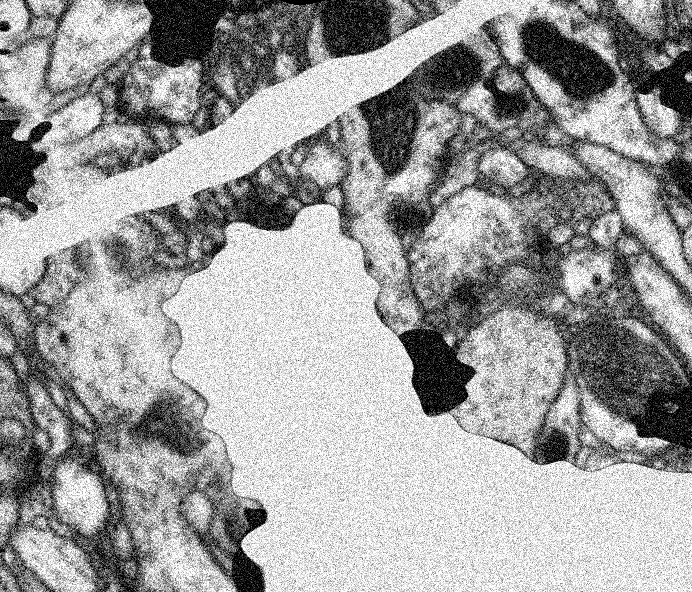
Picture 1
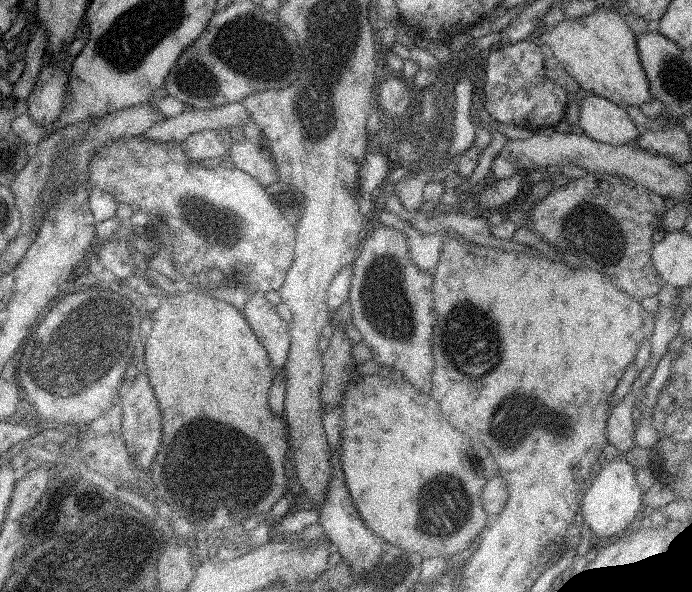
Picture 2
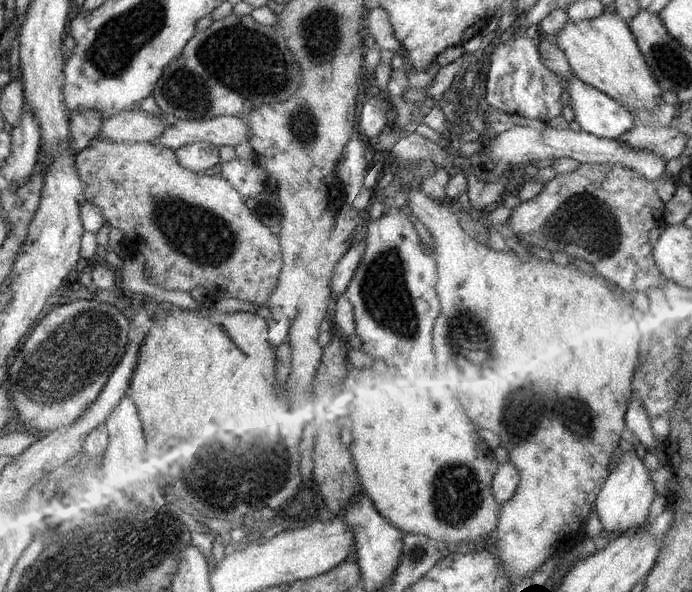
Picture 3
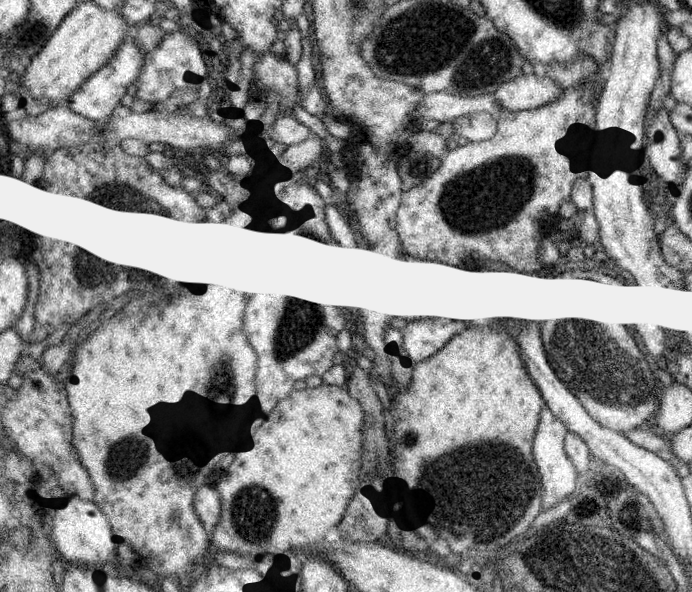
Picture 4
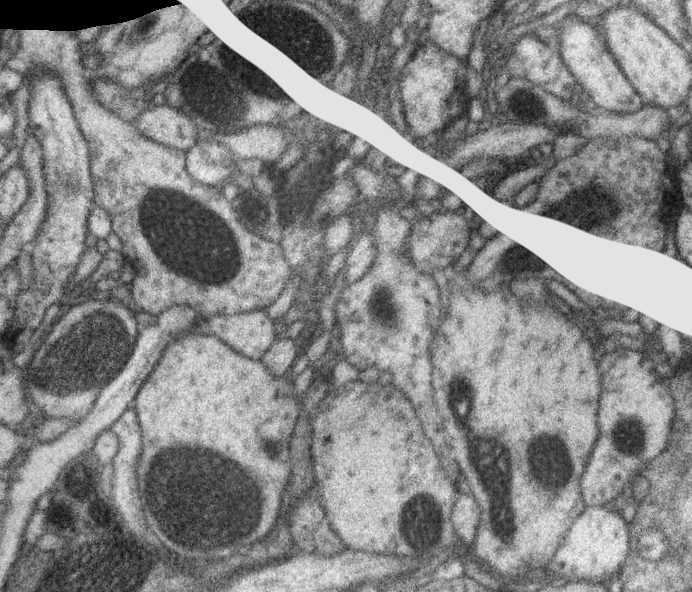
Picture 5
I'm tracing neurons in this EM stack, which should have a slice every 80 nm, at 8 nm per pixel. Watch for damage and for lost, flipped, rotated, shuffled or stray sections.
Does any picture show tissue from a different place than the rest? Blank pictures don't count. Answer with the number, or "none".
none

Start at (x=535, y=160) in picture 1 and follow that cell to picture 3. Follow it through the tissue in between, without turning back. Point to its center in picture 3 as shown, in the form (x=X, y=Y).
(x=223, y=131)

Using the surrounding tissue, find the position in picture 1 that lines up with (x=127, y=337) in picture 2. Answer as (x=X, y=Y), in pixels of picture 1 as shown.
(x=577, y=362)

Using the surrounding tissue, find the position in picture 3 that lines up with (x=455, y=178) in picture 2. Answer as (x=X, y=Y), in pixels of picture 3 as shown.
(x=454, y=171)

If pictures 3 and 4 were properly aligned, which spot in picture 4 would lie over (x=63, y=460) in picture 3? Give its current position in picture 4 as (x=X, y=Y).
(x=610, y=460)

